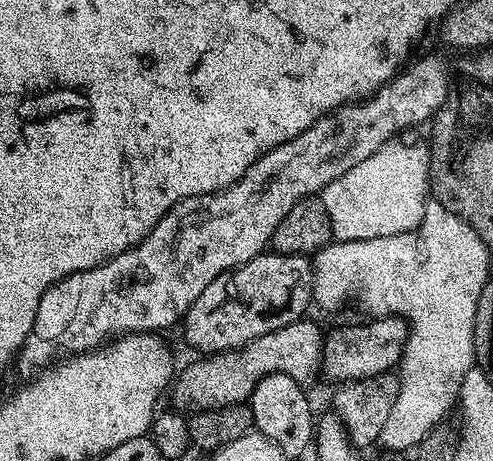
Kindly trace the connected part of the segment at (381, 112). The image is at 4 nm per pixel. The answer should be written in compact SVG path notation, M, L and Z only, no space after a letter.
M387 82L361 101L339 105L300 135L257 157L246 168L241 179L233 181L227 189L183 197L158 220L153 231L138 245L125 249L120 255L111 257L95 269L61 277L56 284L48 287L48 291L44 291L34 325L26 336L26 342L16 354L16 366L23 373L23 378L33 378L59 359L97 349L111 338L117 339L127 333L163 331L169 325L177 326L192 307L192 303L200 299L200 291L204 291L204 287L208 287L212 279L248 263L270 245L270 236L276 231L280 219L284 219L284 215L292 211L295 203L321 194L322 189L339 175L371 157L381 145L402 135L405 129L422 125L425 121L427 124L446 102L450 91L449 84Z

